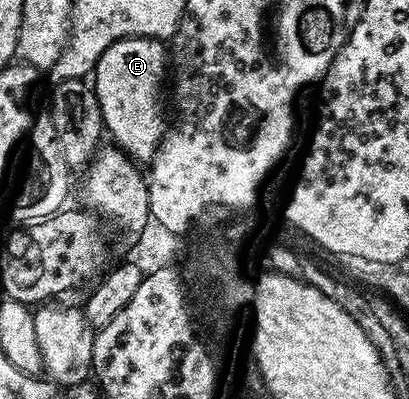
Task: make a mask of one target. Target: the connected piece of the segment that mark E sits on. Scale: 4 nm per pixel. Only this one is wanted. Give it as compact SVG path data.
M130 37L129 39L119 39L114 41L114 45L110 45L110 49L106 49L106 53L102 53L102 57L98 57L96 69L94 72L94 86L96 88L96 96L98 97L98 105L102 109L102 117L104 125L109 136L113 135L115 142L119 144L123 150L127 151L132 156L133 160L151 161L156 156L156 150L160 147L160 140L163 139L166 130L166 119L164 123L164 107L160 104L160 94L165 94L166 91L166 47L161 40L147 39L146 37Z

